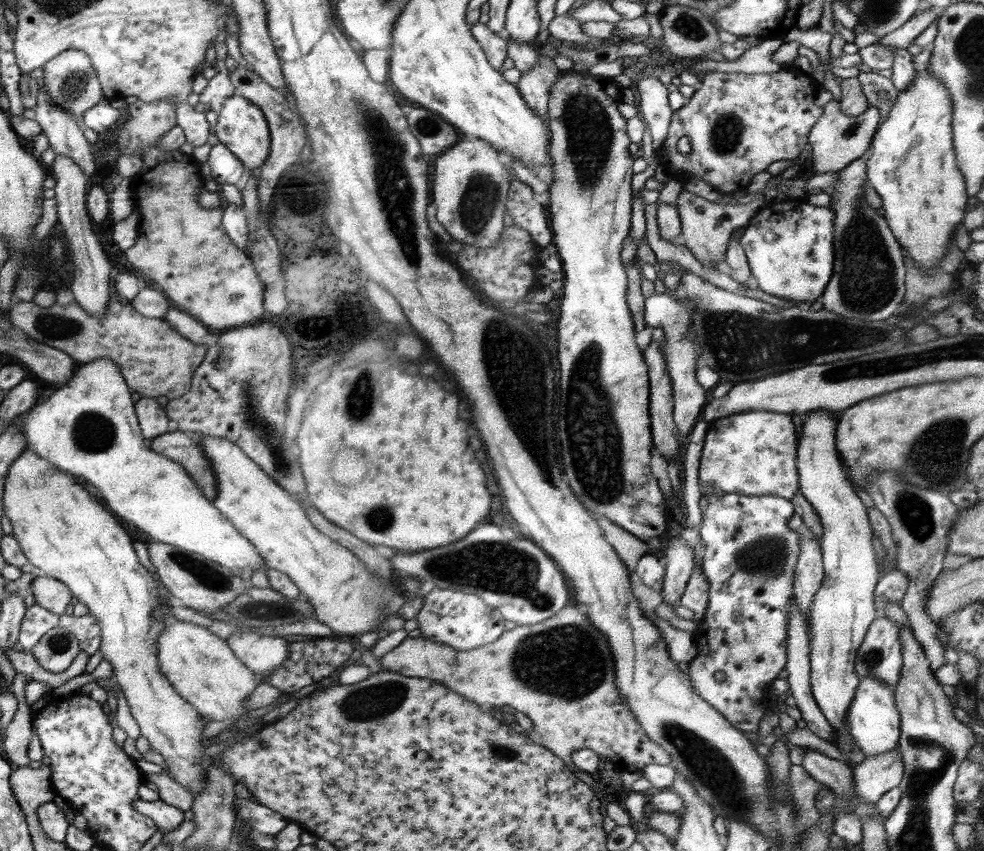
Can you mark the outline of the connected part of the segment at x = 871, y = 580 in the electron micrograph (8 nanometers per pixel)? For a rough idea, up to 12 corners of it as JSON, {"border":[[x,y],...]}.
{"border":[[809,411],[799,492],[823,535],[811,689],[844,730],[858,647],[880,615],[866,506],[846,479],[837,420]]}

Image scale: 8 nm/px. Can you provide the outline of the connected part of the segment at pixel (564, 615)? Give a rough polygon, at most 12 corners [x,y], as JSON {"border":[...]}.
{"border":[[576,607],[474,650],[407,636],[386,671],[511,706],[576,770],[642,772],[671,756],[615,685]]}

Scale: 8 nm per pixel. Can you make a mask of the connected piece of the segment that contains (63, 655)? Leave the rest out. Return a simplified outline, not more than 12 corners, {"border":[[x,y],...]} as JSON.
{"border":[[65,627],[30,651],[44,670],[63,673],[80,652]]}

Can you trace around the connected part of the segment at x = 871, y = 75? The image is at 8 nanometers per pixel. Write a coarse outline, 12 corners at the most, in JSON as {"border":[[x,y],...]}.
{"border":[[860,71],[869,106],[888,116],[899,91],[891,78]]}

